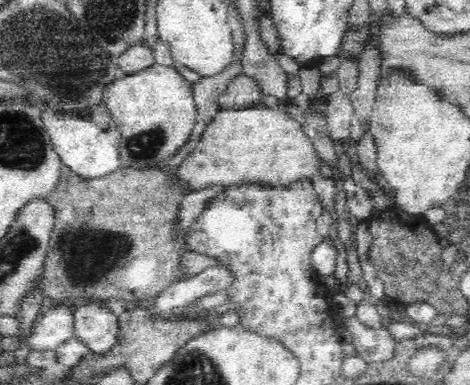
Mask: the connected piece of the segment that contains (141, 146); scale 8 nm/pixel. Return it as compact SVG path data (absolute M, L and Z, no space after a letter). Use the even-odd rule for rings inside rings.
M157 63L110 83L104 91L102 106L109 111L111 123L121 133L119 166L135 170L153 170L164 166L190 142L197 117L189 81L174 67Z

